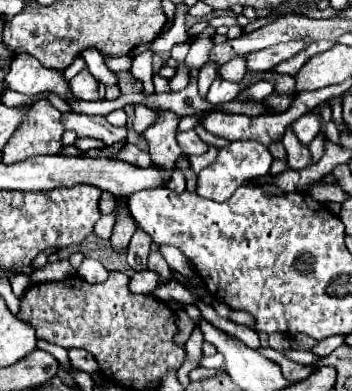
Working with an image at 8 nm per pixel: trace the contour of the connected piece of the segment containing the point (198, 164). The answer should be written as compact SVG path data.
M209 146L209 152L207 154L203 154L203 156L191 156L189 158L189 164L191 164L191 170L195 172L195 174L199 174L209 162L213 162L217 158L217 148L213 148L213 146Z

